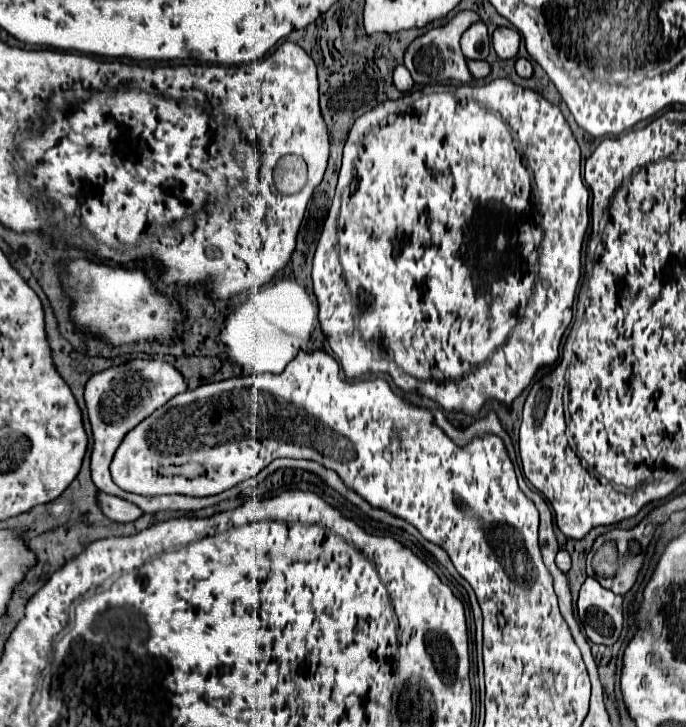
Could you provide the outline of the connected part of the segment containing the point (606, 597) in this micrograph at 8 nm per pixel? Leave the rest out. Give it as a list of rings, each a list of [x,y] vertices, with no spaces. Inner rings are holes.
[[[587,578],[579,590],[577,598],[577,618],[595,644],[611,646],[623,626],[621,596],[603,588],[595,578]]]

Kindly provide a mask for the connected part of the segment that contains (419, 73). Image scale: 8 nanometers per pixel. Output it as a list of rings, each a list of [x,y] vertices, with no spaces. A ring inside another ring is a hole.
[[[461,10],[445,26],[431,28],[429,32],[417,36],[409,44],[409,48],[405,50],[405,68],[411,72],[415,84],[441,84],[447,80],[471,82],[471,74],[467,70],[465,56],[459,48],[459,38],[477,20],[479,20],[479,16],[473,10]]]

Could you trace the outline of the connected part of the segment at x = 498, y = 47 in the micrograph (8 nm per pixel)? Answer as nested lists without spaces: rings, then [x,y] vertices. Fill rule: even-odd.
[[[497,28],[497,30],[493,32],[491,42],[493,42],[493,48],[495,48],[497,56],[505,60],[505,58],[515,58],[515,54],[517,54],[517,50],[519,50],[521,38],[519,38],[517,30]]]

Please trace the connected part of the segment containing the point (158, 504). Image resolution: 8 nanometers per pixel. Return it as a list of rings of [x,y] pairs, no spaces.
[[[133,360],[123,366],[115,366],[109,370],[103,370],[85,386],[85,404],[87,404],[87,416],[93,430],[93,454],[91,454],[91,478],[93,484],[105,492],[119,496],[123,500],[135,502],[143,512],[159,512],[159,510],[199,510],[205,506],[211,506],[217,502],[217,496],[197,498],[197,496],[135,496],[131,492],[123,492],[113,480],[109,470],[111,456],[115,454],[117,446],[121,444],[123,436],[135,428],[143,418],[147,418],[153,410],[163,406],[173,396],[187,390],[185,378],[167,362],[161,360]]]

